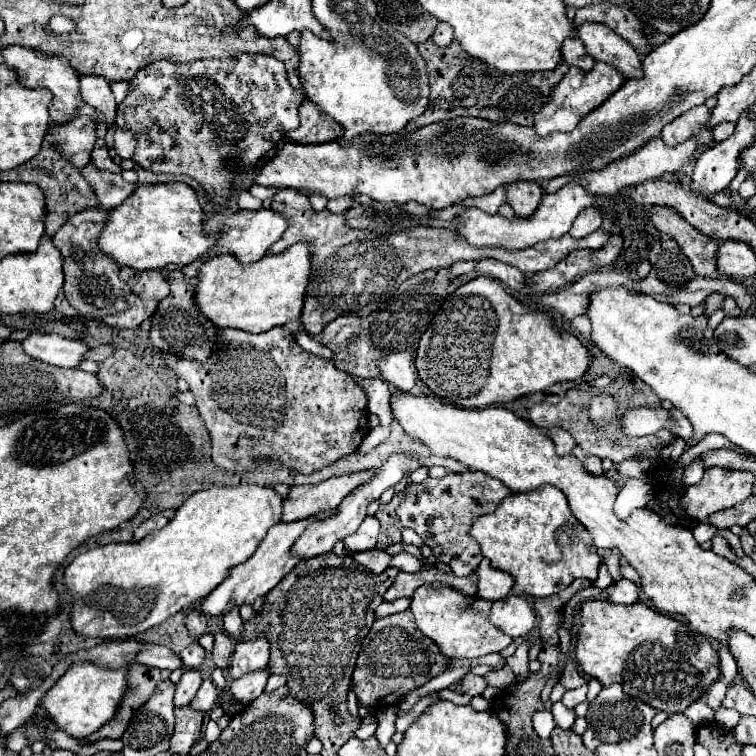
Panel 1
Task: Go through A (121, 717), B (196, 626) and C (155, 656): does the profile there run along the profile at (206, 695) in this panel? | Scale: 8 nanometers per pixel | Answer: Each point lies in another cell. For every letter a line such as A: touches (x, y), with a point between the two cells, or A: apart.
A: apart
B: apart
C: apart

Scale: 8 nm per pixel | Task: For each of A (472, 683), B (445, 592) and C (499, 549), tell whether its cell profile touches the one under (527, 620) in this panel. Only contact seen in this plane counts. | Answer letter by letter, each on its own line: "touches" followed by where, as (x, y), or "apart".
A: apart
B: touches (497, 626)
C: touches (521, 594)

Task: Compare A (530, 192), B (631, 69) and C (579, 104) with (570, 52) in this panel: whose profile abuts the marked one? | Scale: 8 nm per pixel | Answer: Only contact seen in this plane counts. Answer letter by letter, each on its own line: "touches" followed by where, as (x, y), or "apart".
A: apart
B: touches (587, 50)
C: touches (581, 68)

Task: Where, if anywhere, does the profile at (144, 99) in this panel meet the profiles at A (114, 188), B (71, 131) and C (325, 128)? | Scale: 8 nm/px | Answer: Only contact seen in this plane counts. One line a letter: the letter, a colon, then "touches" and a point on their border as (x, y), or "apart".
A: apart
B: apart
C: touches (298, 117)

